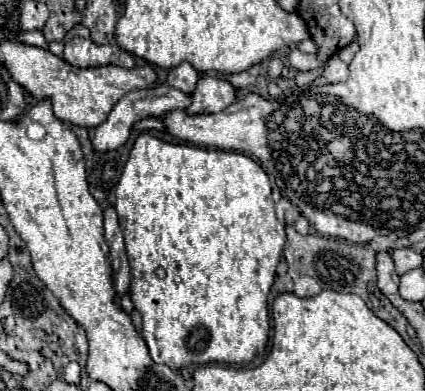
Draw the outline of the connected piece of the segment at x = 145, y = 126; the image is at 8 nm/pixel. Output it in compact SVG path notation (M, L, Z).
M145 118L145 120L137 122L133 128L135 130L165 130L165 124L159 118Z

